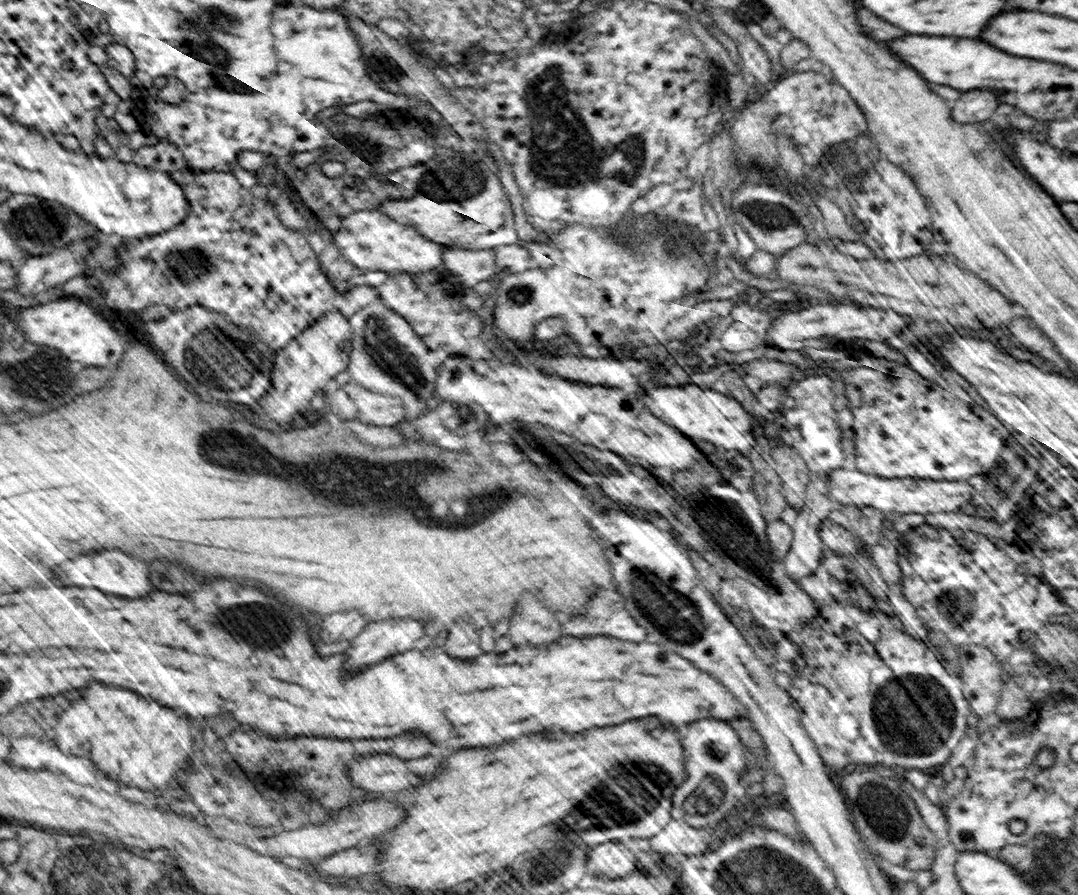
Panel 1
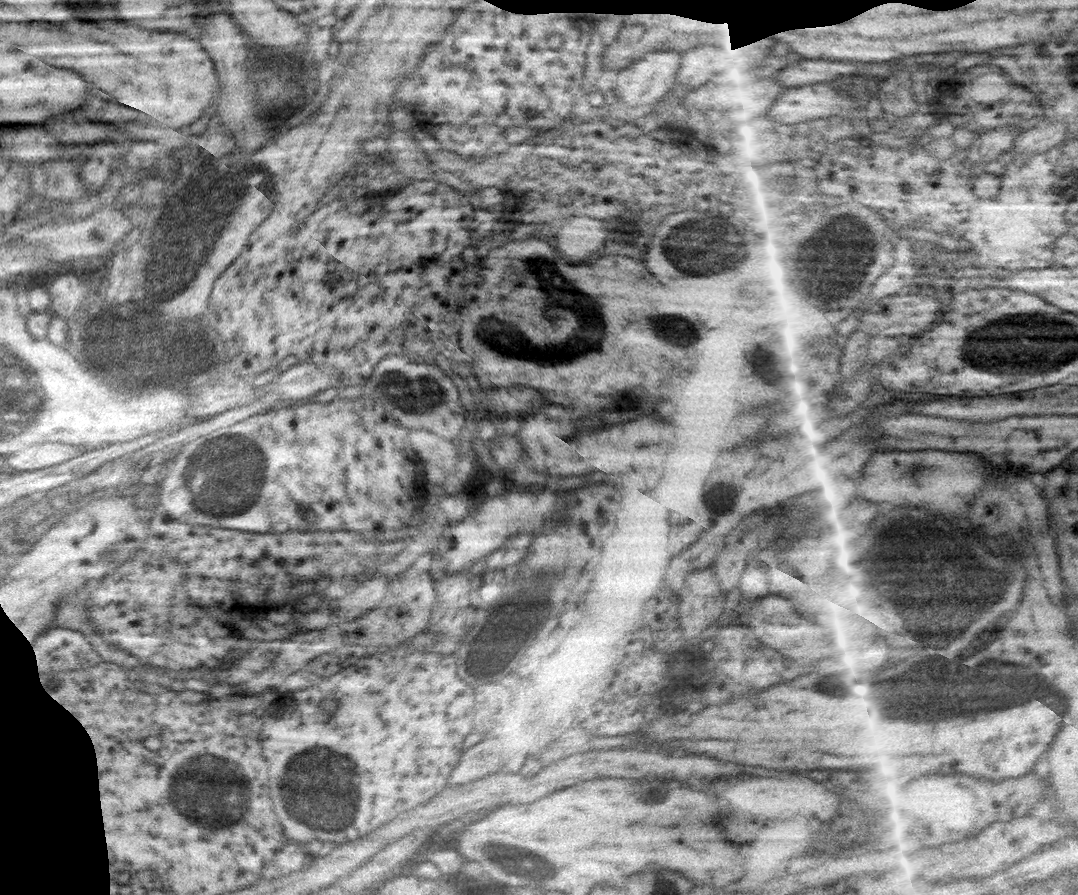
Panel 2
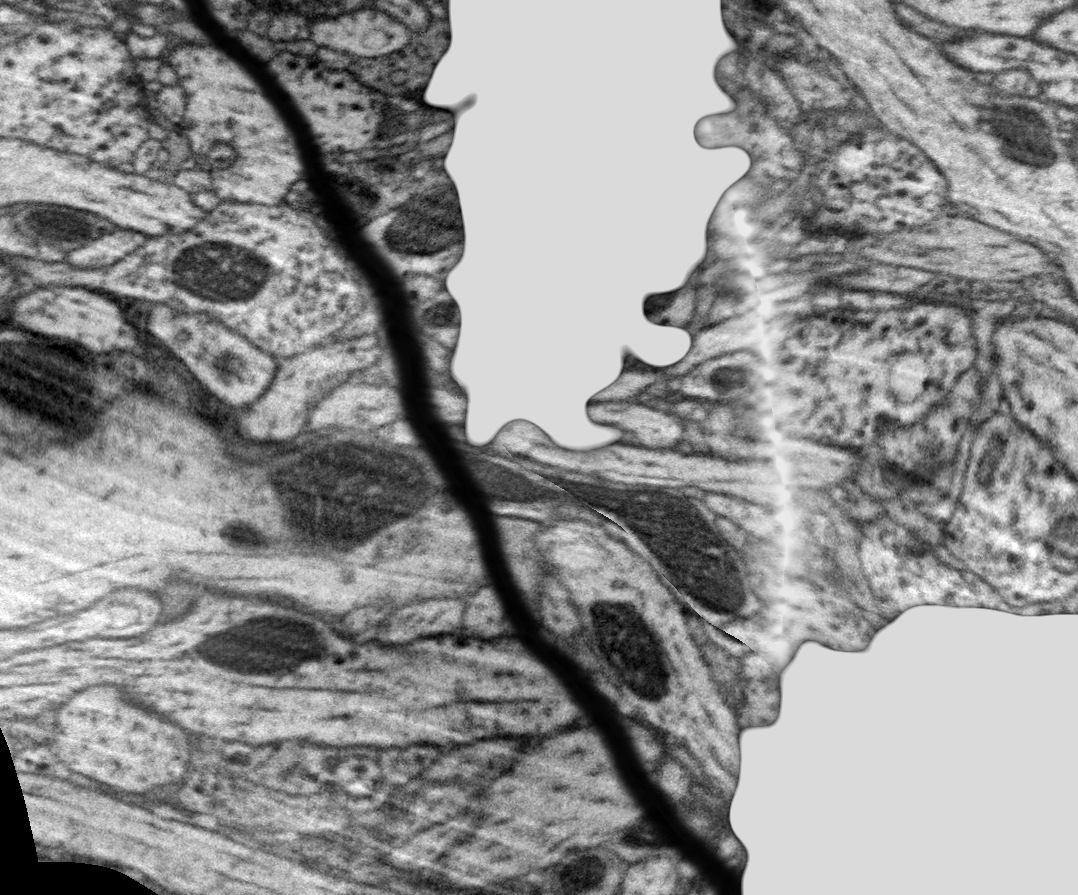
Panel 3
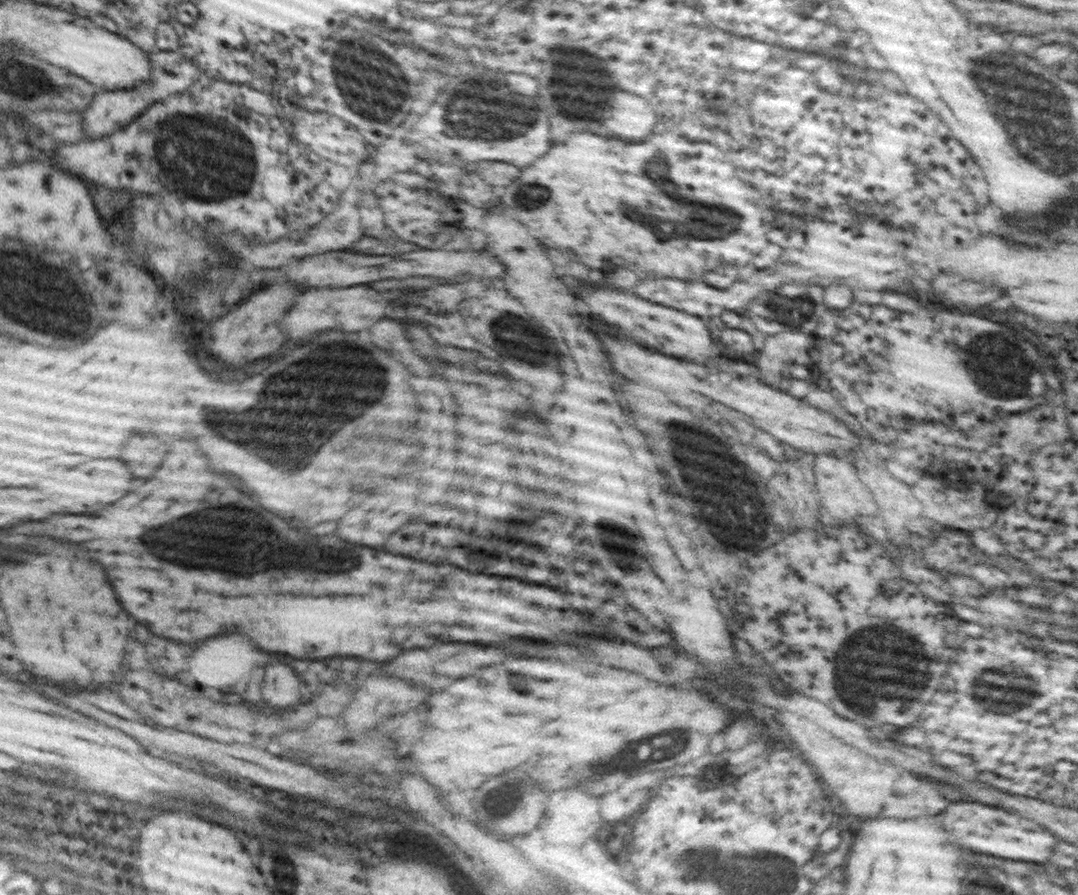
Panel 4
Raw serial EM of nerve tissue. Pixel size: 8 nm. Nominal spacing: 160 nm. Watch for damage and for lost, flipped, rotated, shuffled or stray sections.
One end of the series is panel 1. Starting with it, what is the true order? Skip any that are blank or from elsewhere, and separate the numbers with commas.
1, 3, 4, 2

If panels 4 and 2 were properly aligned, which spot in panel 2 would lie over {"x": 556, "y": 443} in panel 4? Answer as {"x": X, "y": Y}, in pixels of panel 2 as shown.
{"x": 656, "y": 586}

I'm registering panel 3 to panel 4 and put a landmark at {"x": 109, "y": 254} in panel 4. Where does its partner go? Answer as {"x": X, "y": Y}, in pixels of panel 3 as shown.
{"x": 114, "y": 348}

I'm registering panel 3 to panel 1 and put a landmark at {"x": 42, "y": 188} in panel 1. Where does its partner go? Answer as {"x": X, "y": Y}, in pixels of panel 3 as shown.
{"x": 76, "y": 197}

